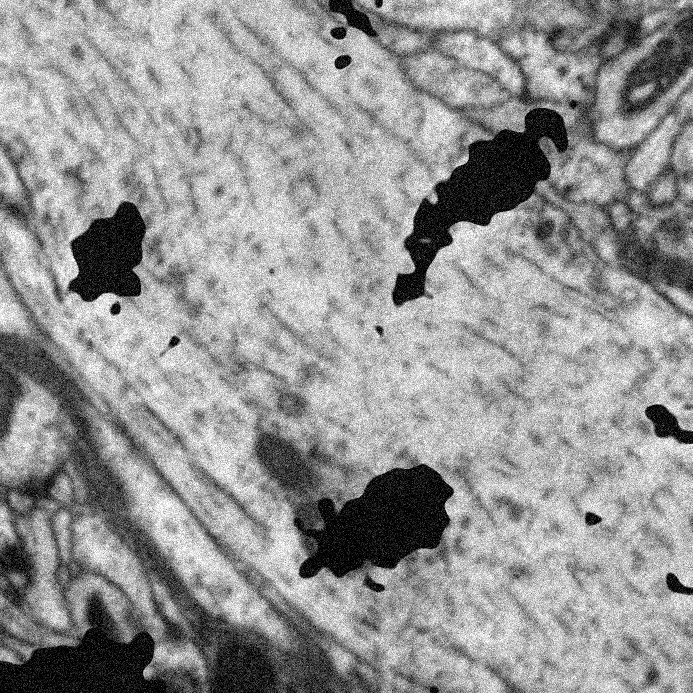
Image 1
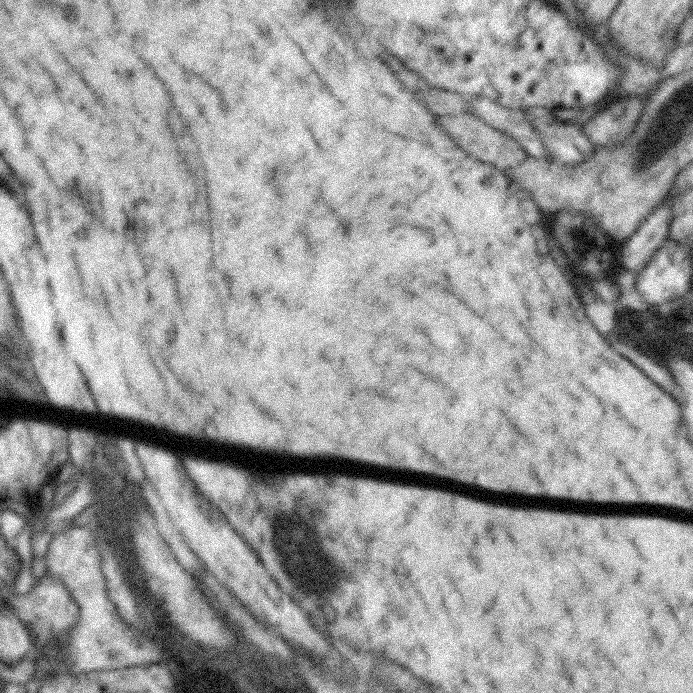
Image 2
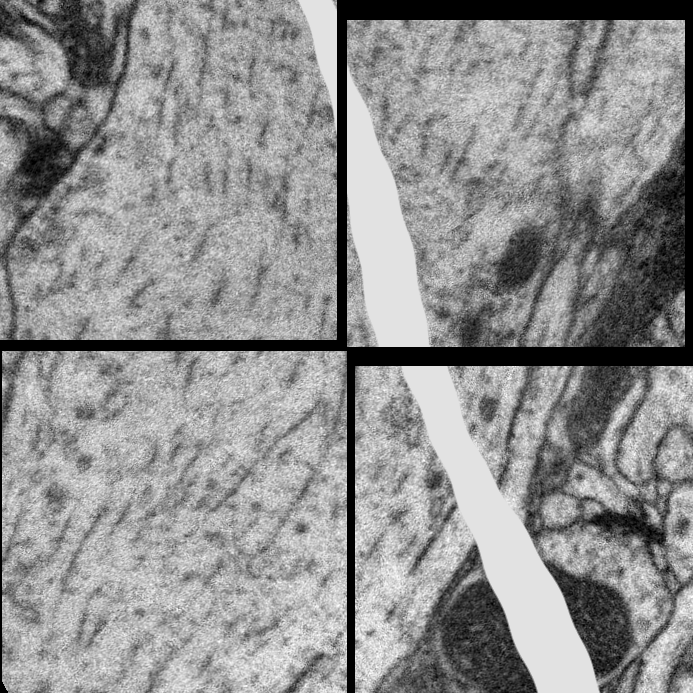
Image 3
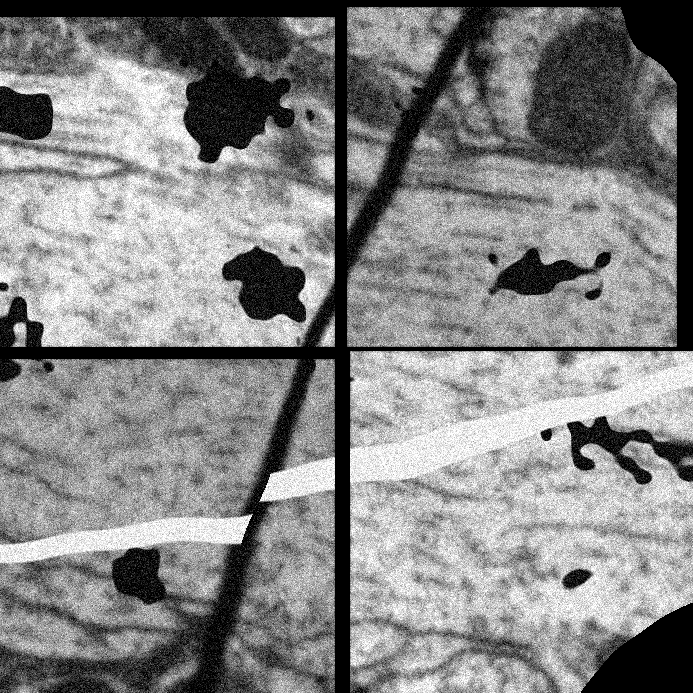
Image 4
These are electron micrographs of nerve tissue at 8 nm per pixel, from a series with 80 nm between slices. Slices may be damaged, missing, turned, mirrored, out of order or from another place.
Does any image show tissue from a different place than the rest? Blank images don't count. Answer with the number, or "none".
none

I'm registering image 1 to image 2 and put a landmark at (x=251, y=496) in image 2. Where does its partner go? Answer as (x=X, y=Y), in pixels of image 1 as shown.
(x=268, y=486)

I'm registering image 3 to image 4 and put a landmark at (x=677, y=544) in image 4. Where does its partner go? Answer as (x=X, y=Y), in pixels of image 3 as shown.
(x=40, y=607)

